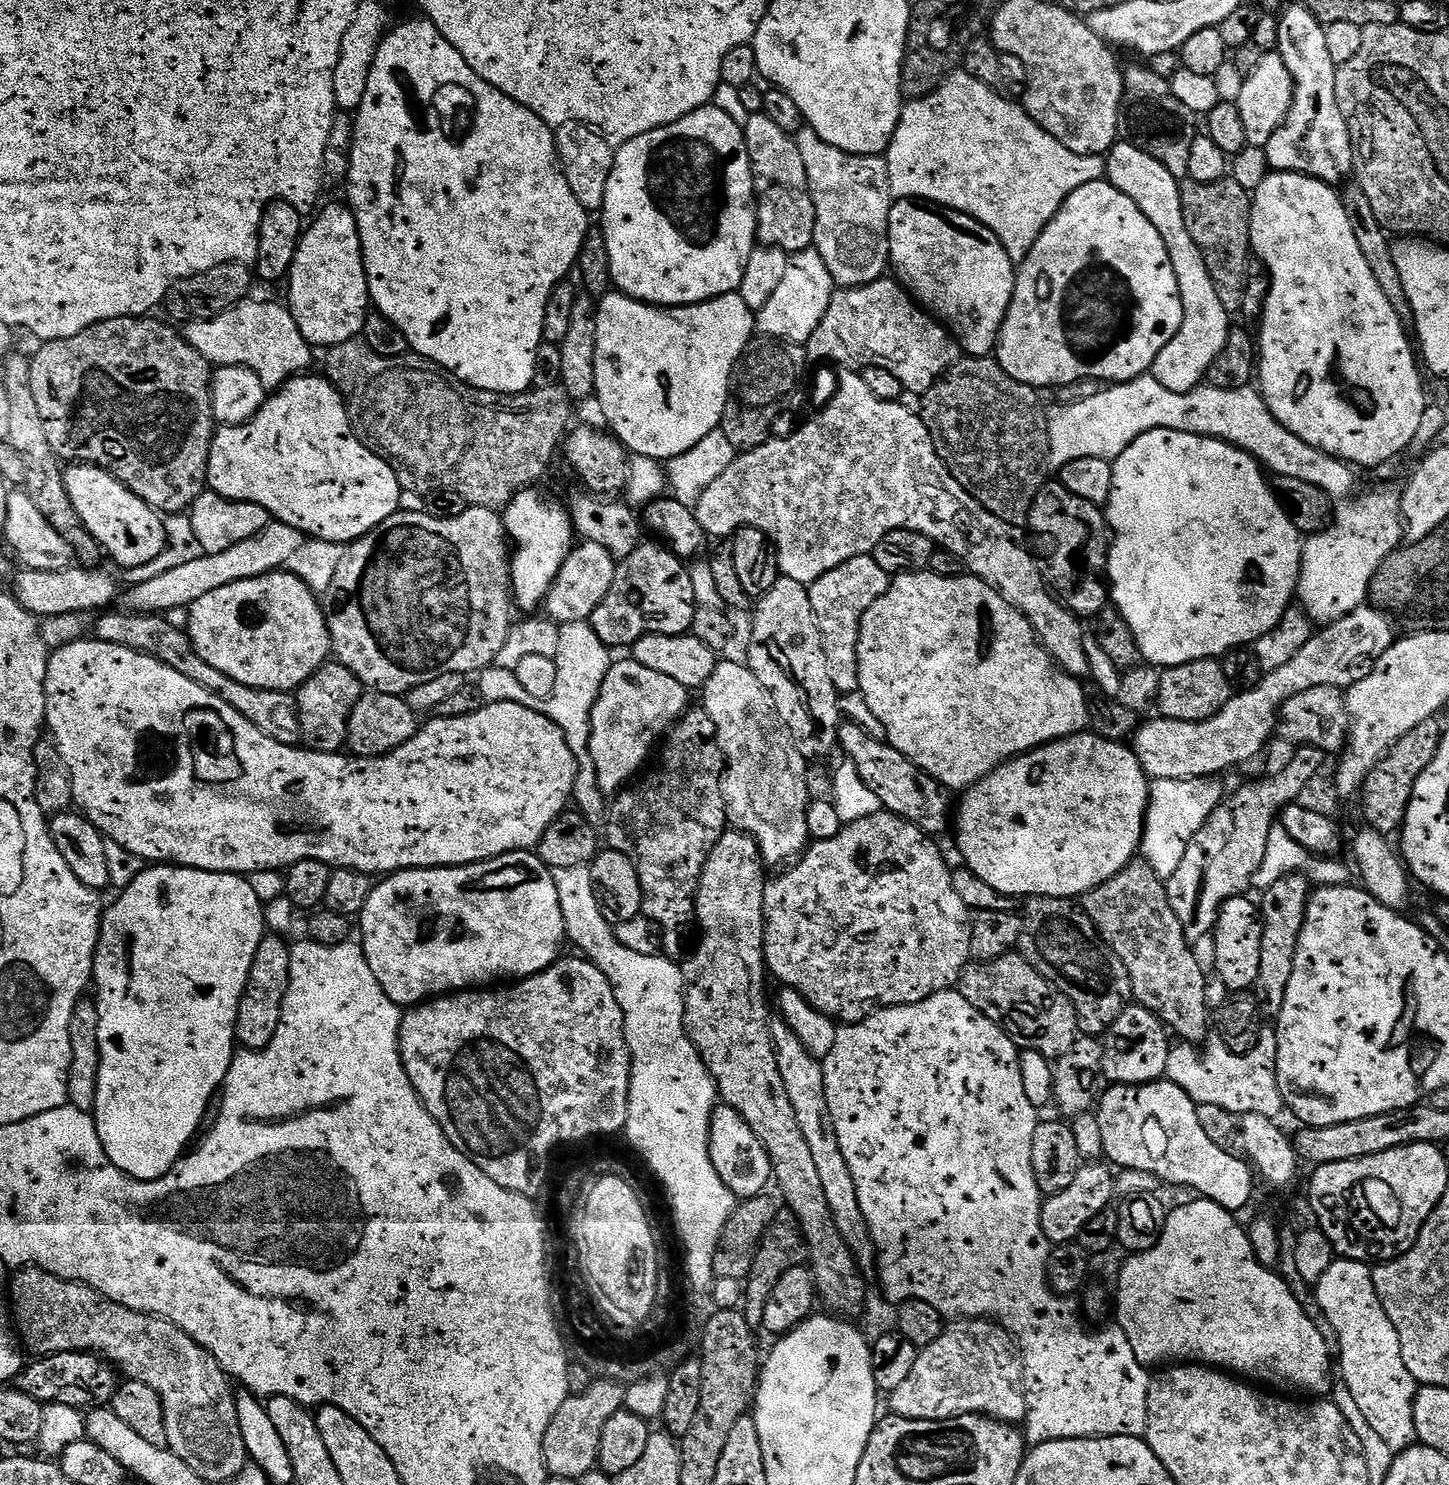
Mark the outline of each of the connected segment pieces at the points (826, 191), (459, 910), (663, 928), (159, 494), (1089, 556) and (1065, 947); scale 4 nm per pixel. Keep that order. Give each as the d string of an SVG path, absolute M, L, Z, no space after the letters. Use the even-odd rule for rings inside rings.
M811 126L799 133L798 143L812 183L812 196L816 199L816 227L818 251L821 252L833 280L841 289L861 288L875 280L885 279L887 268L892 264L892 210L894 189L892 170L883 155L852 156L838 150L838 146L823 140Z
M535 851L507 852L505 856L496 856L492 860L481 860L479 864L465 864L458 868L410 868L403 872L393 872L381 880L384 881L381 884L379 881L373 887L366 906L360 911L358 936L364 945L364 957L374 978L378 978L384 993L397 1006L415 1006L429 998L455 994L461 990L476 990L481 986L492 986L497 982L511 981L513 978L533 976L561 959L560 947L566 944L562 902L553 869L549 868L547 862Z
M703 710L694 712L669 731L659 749L660 761L656 769L653 772L645 771L635 783L625 787L613 799L617 799L613 804L611 801L612 817L608 820L608 836L606 832L607 847L621 851L635 861L644 888L643 915L658 929L663 951L677 962L687 960L694 951L698 940L696 892L700 888L706 862L730 824L728 804L724 801L726 761L720 741L716 738L716 721L710 719Z
M152 314L110 318L106 322L98 322L86 330L82 330L82 334L74 334L74 338L62 338L41 343L36 357L31 357L28 373L31 385L34 386L34 398L37 399L38 408L42 410L42 418L46 422L46 436L50 438L50 446L61 461L83 462L105 468L113 476L117 476L123 484L128 485L133 492L137 492L157 512L180 514L191 509L194 501L208 488L208 463L212 453L212 439L215 438L218 427L218 421L212 409L214 368L181 333L179 336L170 325L163 324L162 321L155 320L156 318Z
M1049 482L1038 494L1026 524L1030 532L1032 527L1031 535L1038 552L1040 547L1042 560L1044 555L1043 563L1051 587L1052 584L1056 587L1055 595L1065 608L1077 616L1095 617L1105 607L1110 596L1110 588L1106 583L1110 529L1101 505L1086 502L1086 498L1078 498L1078 494L1072 494L1062 483Z
M1033 896L1027 901L1023 913L1024 932L1020 936L1019 951L1054 986L1058 986L1072 999L1076 1015L1080 1018L1080 1030L1085 1036L1103 1037L1114 1022L1133 1003L1130 970L1114 954L1114 950L1102 937L1094 922L1075 899L1062 896Z

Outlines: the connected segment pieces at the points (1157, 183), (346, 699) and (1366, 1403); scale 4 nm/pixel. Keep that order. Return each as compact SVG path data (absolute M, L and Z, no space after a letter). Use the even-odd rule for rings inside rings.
M1117 142L1113 145L1106 156L1106 178L1146 213L1150 220L1158 226L1164 241L1168 244L1170 256L1180 279L1180 293L1184 299L1184 321L1179 334L1165 346L1162 354L1158 354L1154 365L1154 375L1158 382L1162 382L1162 386L1166 386L1166 390L1193 392L1195 388L1199 388L1205 383L1204 372L1206 376L1226 346L1230 331L1230 323L1228 324L1230 310L1222 302L1220 291L1216 289L1216 282L1212 277L1211 269L1208 268L1203 249L1200 248L1198 242L1192 237L1191 230L1188 229L1188 215L1184 212L1184 194L1181 181L1157 156L1152 156L1135 142L1129 142L1129 144Z
M329 662L301 684L295 693L300 714L300 730L309 749L318 752L340 752L348 743L348 723L352 711L366 694L361 683L345 664Z
M1337 1258L1314 1289L1316 1302L1321 1304L1338 1336L1339 1375L1354 1394L1371 1429L1395 1454L1413 1447L1417 1443L1414 1402L1418 1385L1410 1370L1406 1370L1406 1362L1402 1362L1402 1342L1398 1342L1398 1330L1394 1330L1394 1322L1390 1322L1374 1290L1372 1268L1362 1260Z

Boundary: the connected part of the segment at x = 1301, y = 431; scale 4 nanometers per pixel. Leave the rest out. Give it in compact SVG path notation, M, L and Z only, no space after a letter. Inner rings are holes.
M1273 172L1258 186L1254 193L1252 210L1252 246L1257 257L1268 263L1272 271L1272 293L1262 304L1262 319L1258 331L1258 384L1262 389L1268 407L1296 436L1302 437L1308 444L1329 452L1353 466L1359 464L1380 464L1383 460L1392 460L1399 452L1413 447L1416 435L1424 422L1426 403L1424 404L1424 380L1420 377L1421 365L1418 363L1418 352L1408 341L1408 332L1404 329L1401 313L1386 298L1374 270L1370 270L1368 254L1364 250L1361 237L1356 237L1356 228L1340 201L1335 187L1316 180L1312 176L1303 176L1297 172Z

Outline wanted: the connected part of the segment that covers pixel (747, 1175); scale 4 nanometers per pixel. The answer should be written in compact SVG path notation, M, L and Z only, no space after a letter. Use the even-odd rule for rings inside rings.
M717 1103L712 1111L712 1125L708 1128L708 1149L718 1176L737 1198L761 1195L767 1189L764 1187L773 1179L772 1160L768 1157L763 1142L748 1125L746 1118L726 1103Z

